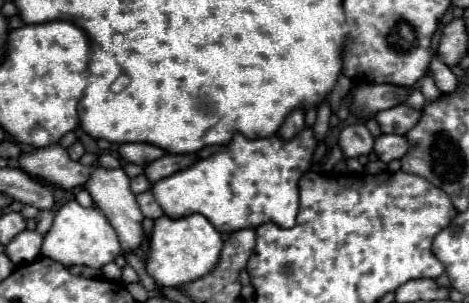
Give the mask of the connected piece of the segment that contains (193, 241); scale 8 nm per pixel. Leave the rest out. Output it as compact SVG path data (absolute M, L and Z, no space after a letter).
M190 214L178 220L162 216L154 222L154 230L148 242L146 270L158 286L182 286L212 272L220 260L222 246L224 240L220 232L202 214Z

